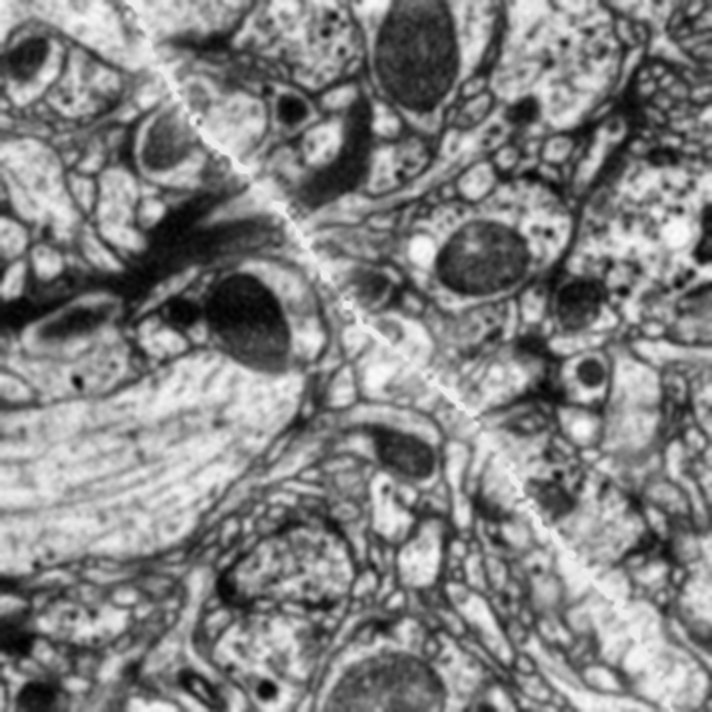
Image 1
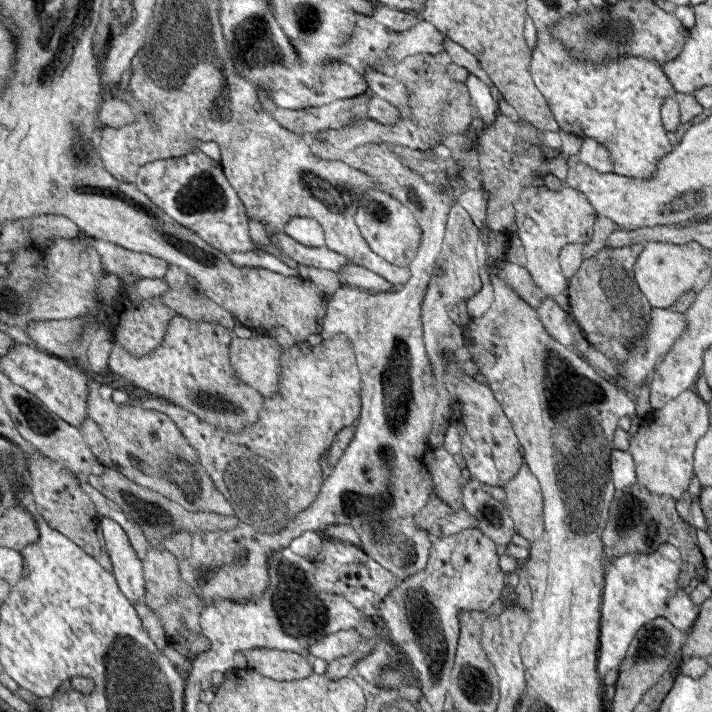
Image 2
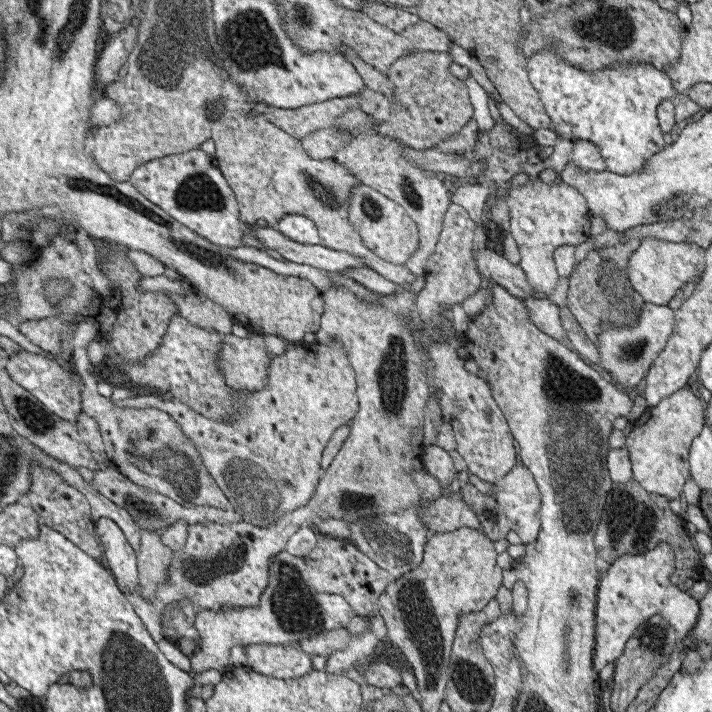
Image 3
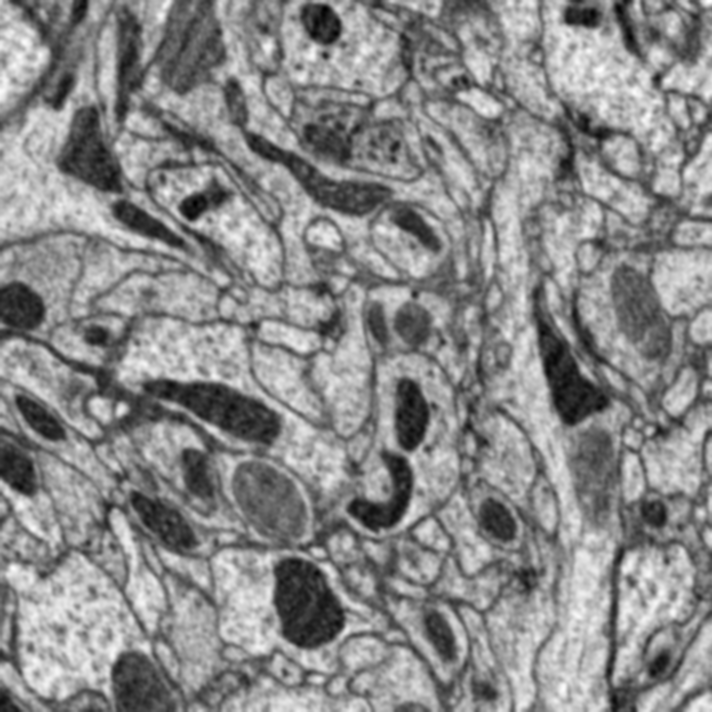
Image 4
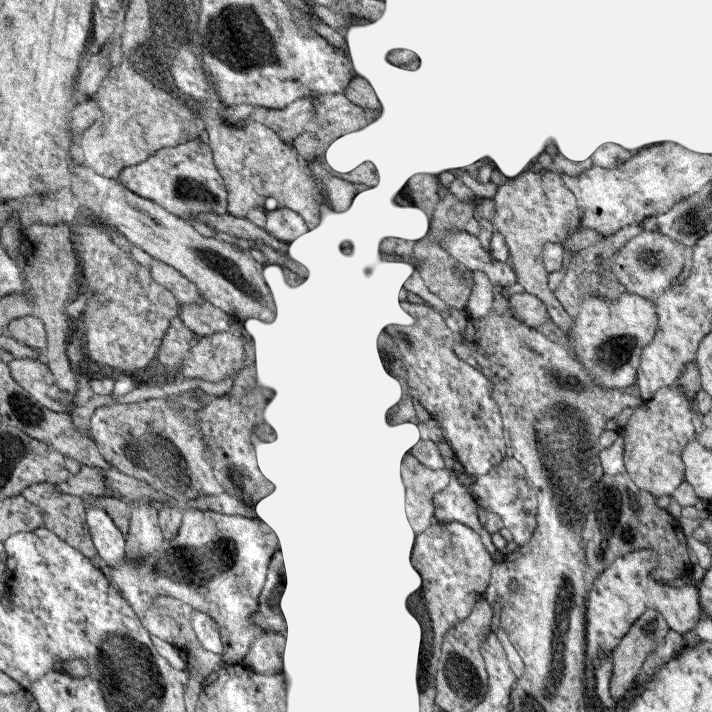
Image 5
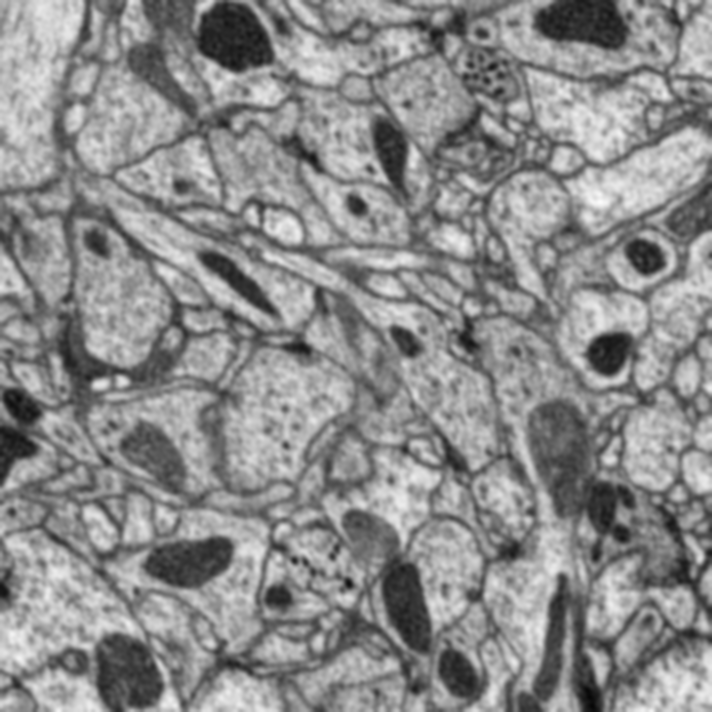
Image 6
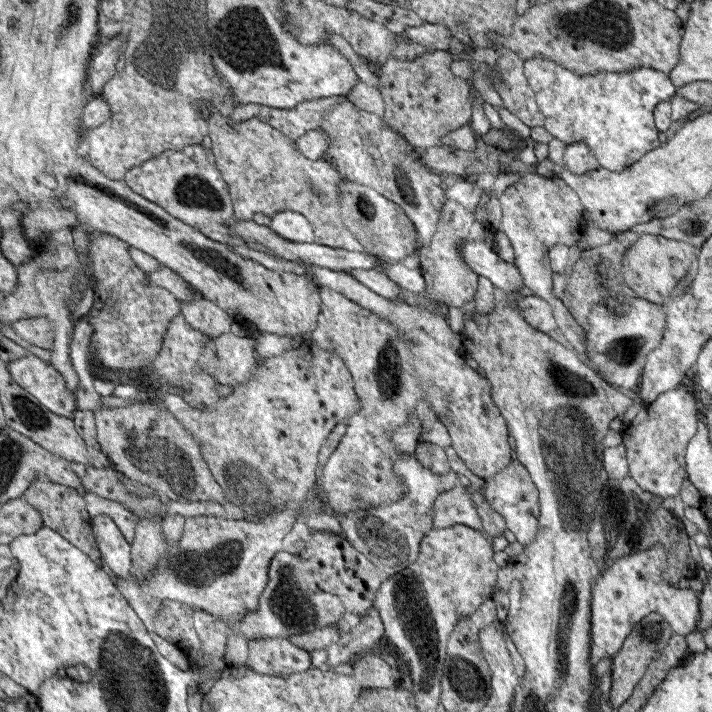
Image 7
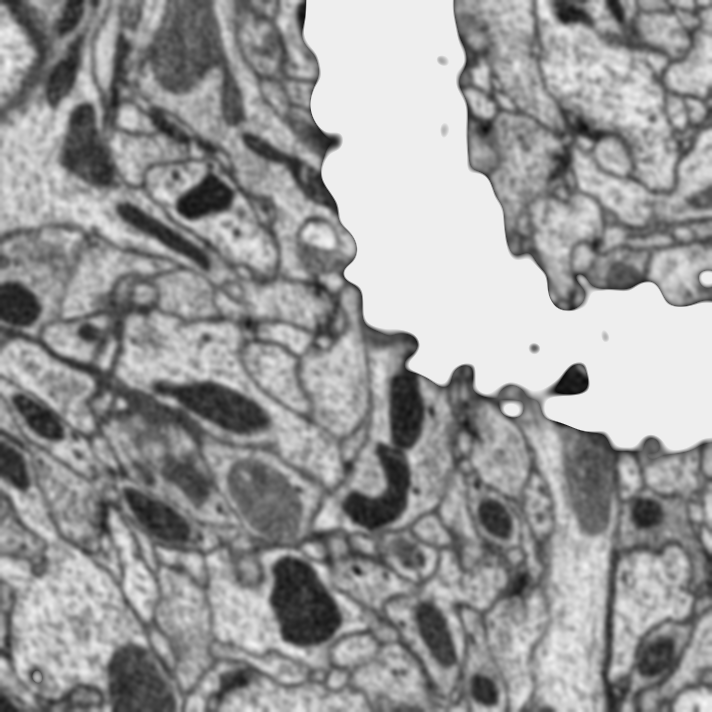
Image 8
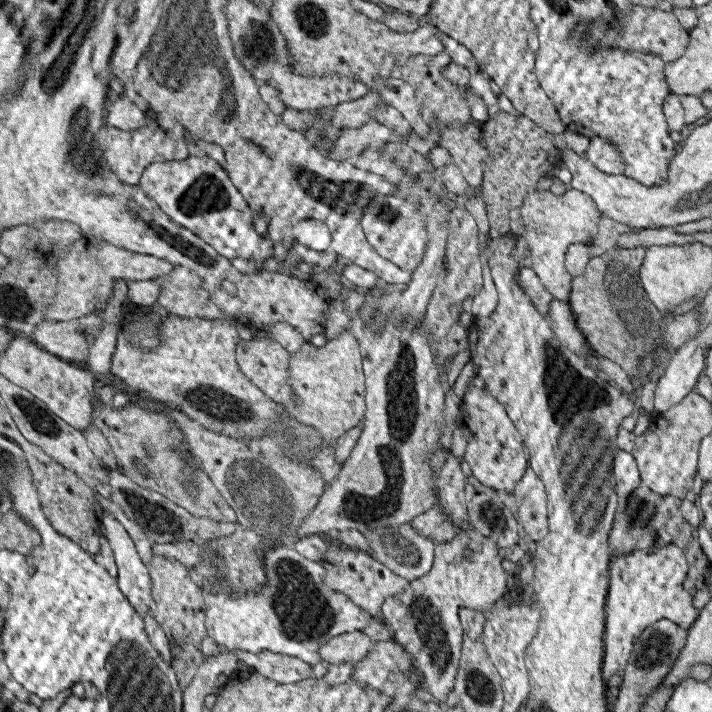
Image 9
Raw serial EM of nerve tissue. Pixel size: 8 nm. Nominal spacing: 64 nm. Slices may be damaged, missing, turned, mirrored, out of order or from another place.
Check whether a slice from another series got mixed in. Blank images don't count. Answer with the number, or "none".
1

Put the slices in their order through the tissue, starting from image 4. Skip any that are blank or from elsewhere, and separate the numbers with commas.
4, 8, 9, 2, 3, 7, 5, 6

